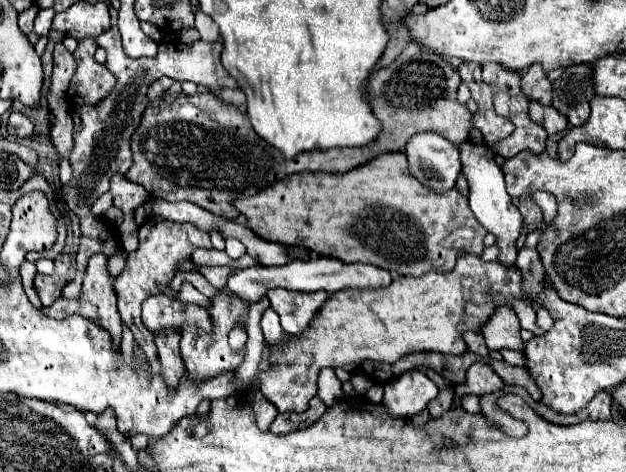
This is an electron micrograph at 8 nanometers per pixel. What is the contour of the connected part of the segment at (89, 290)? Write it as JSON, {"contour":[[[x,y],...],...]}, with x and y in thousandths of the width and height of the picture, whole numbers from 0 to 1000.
{"contour":[[[155,536],[142,549],[142,561],[139,561],[139,578],[136,578],[136,591],[133,591],[133,608],[129,608],[129,633],[101,633],[94,629],[81,650],[69,650],[65,655],[67,663],[78,667],[85,676],[104,676],[110,667],[129,667],[142,680],[149,680],[152,689],[165,693],[168,701],[174,701],[177,710],[177,727],[181,735],[187,739],[187,731],[193,727],[193,672],[187,663],[187,629],[184,629],[184,617],[181,617],[181,595],[171,578],[171,544]]]}

